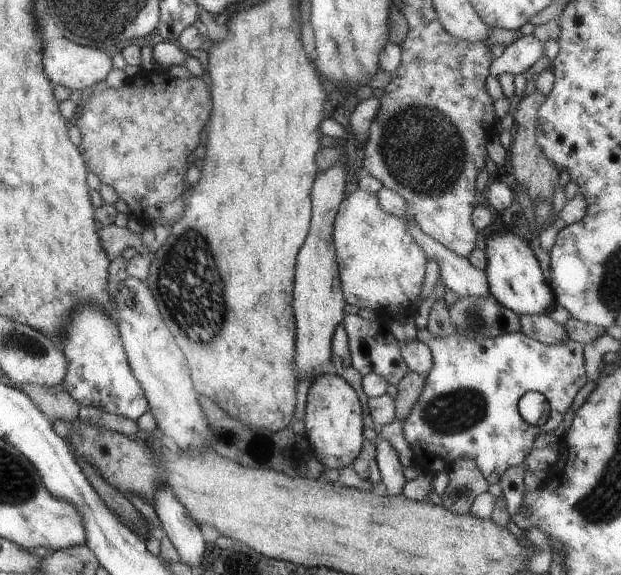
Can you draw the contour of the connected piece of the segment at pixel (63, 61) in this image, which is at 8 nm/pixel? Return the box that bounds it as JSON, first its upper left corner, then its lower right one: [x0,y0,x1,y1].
[42,37,112,90]

